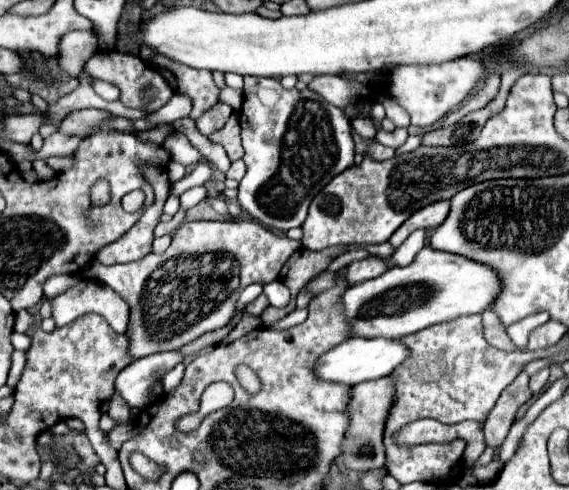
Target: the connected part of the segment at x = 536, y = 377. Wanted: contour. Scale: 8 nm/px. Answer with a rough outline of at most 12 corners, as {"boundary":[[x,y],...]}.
{"boundary":[[550,369],[541,372],[529,378],[529,390],[539,394],[547,384]]}

